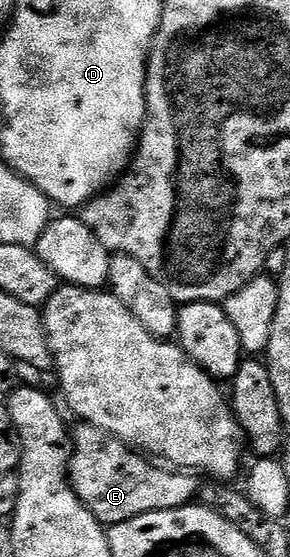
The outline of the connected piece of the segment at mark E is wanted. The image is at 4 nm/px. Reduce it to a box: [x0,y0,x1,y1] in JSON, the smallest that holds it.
[70,423,199,526]

